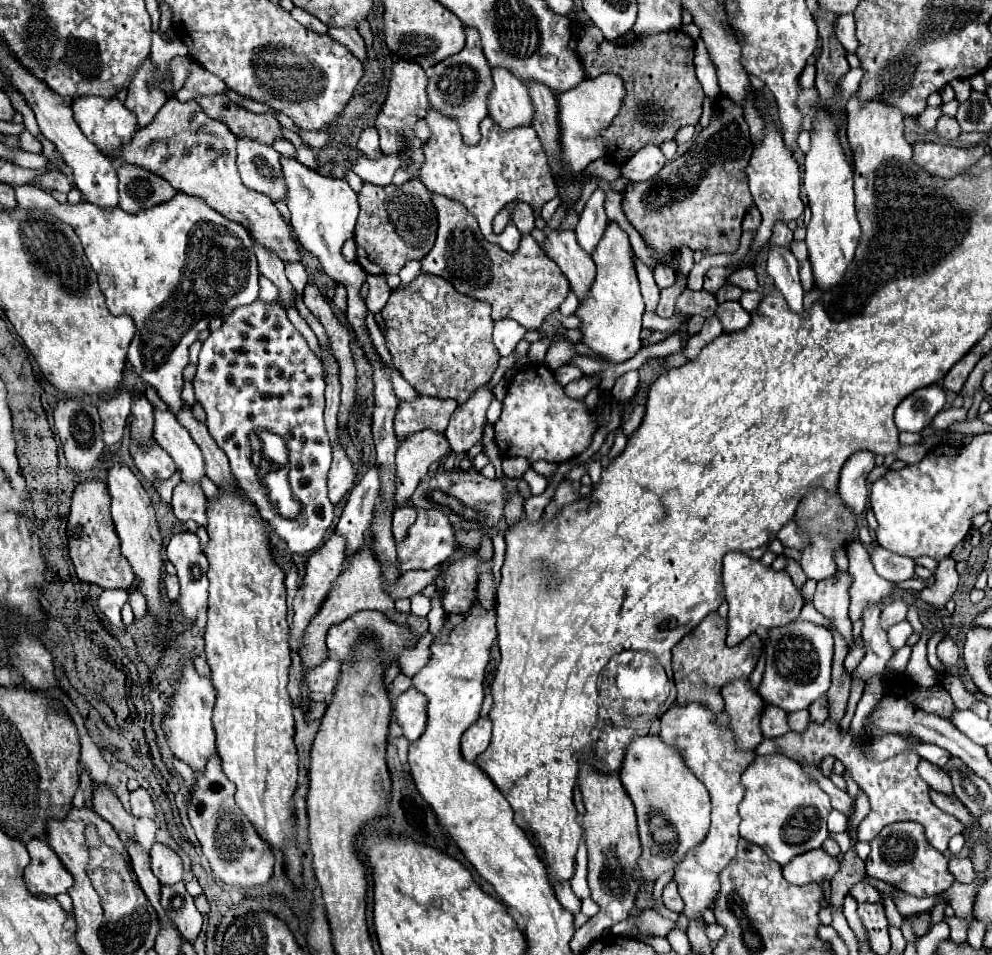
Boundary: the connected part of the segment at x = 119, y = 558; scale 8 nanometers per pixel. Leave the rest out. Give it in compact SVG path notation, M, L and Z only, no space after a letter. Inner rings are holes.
M87 479L77 483L71 501L71 513L67 521L67 541L69 557L75 565L75 573L85 583L97 583L99 587L121 587L129 589L133 585L133 569L129 561L121 555L121 539L115 533L111 519L111 497L107 485L99 479Z

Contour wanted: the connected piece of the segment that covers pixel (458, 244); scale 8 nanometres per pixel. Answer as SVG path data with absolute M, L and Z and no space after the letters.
M433 193L433 205L439 219L437 241L429 255L421 259L421 271L451 281L463 295L491 303L493 321L509 317L525 329L539 329L545 317L563 303L569 291L569 281L557 263L541 251L531 235L523 235L517 251L507 253L481 235L477 219L461 203Z

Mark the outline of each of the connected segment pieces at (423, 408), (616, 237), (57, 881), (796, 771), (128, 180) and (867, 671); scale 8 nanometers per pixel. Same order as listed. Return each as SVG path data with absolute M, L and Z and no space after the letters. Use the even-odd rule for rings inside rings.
M421 397L413 399L413 403L401 401L395 415L395 433L399 439L409 437L415 431L437 431L443 433L447 429L449 417L455 411L457 403L453 399L437 399L437 397Z
M609 223L603 239L593 253L593 261L597 265L597 277L591 283L587 295L579 301L575 317L581 319L583 343L597 353L603 361L617 365L631 359L641 349L641 315L645 309L637 273L633 267L633 251L627 239L627 233L617 225Z
M41 839L27 843L31 863L25 867L23 879L33 895L61 895L73 885L71 873L63 867L59 857Z
M781 755L759 757L745 769L741 777L745 785L745 797L739 805L743 839L757 843L779 865L789 863L795 855L811 849L819 849L827 839L827 815L831 813L831 801L825 791L803 771L803 767Z
M121 165L119 171L119 207L127 213L137 213L151 209L155 205L167 203L177 195L165 179L153 175L149 169L137 165Z
M869 607L863 613L863 641L865 641L865 657L863 661L857 665L855 669L855 677L867 681L873 675L881 675L885 665L889 663L889 659L895 655L895 649L889 645L887 633L881 631L879 627L879 615L881 615L881 607Z

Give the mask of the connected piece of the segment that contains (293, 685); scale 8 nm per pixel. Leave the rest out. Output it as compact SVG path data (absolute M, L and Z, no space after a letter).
M297 651L291 653L291 671L289 671L289 695L293 699L295 705L299 705L299 699L301 699L301 691L299 691L299 685L301 685L301 657L297 655Z

